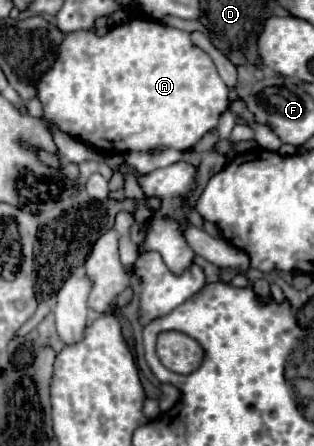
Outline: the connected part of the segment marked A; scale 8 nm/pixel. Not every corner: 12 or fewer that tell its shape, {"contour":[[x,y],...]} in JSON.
{"contour":[[68,33],[44,123],[100,153],[192,149],[228,87],[190,33]]}

